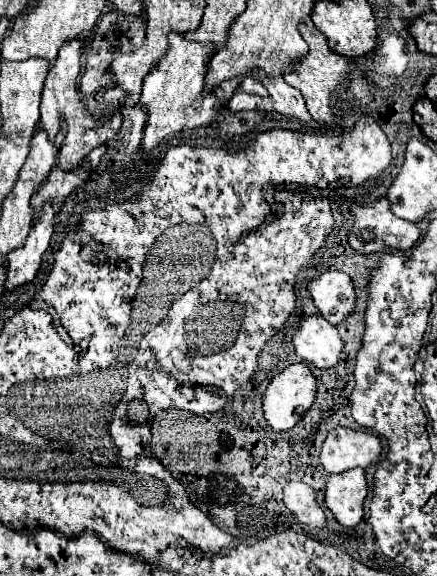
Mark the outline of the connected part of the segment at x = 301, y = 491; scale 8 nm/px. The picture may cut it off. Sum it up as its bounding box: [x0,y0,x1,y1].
[284,482,326,528]

